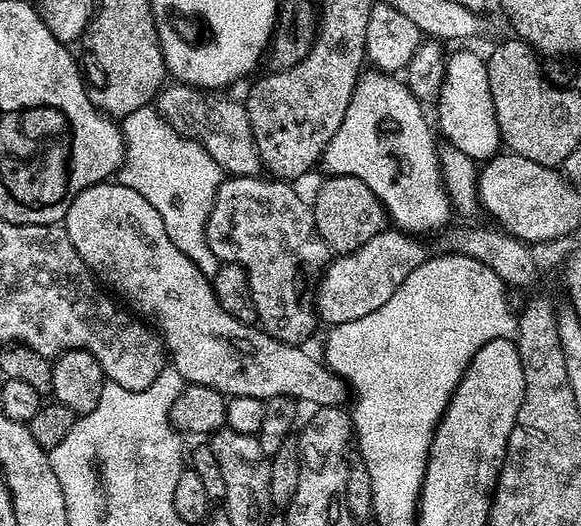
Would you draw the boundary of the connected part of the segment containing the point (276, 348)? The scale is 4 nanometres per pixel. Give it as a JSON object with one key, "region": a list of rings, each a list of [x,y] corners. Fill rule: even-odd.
{"region":[[[119,181],[95,183],[74,197],[70,209],[64,214],[62,226],[67,229],[74,249],[78,249],[78,257],[82,257],[97,280],[159,332],[171,366],[188,383],[218,389],[225,397],[241,395],[267,401],[279,395],[291,395],[301,404],[312,403],[316,407],[339,407],[347,395],[349,398],[350,391],[345,380],[335,375],[319,358],[311,359],[303,351],[303,346],[283,343],[259,326],[238,321],[223,311],[212,291],[211,282],[202,277],[190,257],[182,254],[178,245],[170,241],[170,233],[166,233],[166,225],[162,225],[158,209],[154,209],[142,193],[134,193],[134,189],[125,187]]]}

